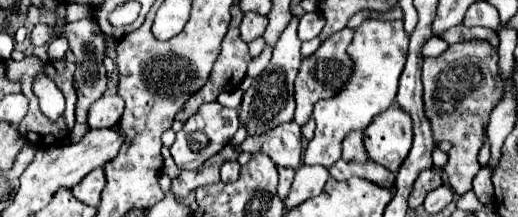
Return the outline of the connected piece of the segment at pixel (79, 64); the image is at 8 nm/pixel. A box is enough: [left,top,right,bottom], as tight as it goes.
[58,18,108,142]

